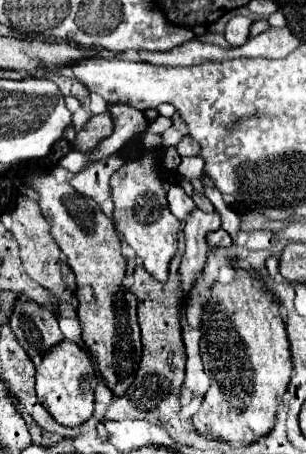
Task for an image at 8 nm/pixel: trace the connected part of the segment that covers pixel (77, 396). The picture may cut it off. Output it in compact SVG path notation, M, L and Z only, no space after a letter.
M63 339L61 343L53 345L45 355L41 365L37 367L37 397L41 405L55 417L57 423L65 427L77 427L85 423L93 413L93 391L97 385L95 367L85 351L85 347Z

